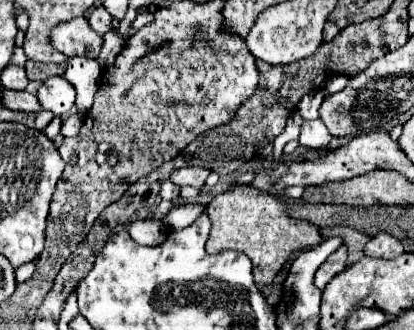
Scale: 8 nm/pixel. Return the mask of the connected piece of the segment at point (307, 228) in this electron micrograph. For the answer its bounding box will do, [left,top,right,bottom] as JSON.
[206,186,322,286]

